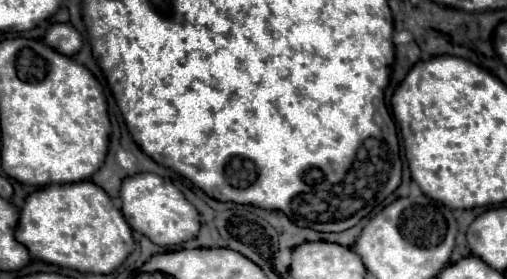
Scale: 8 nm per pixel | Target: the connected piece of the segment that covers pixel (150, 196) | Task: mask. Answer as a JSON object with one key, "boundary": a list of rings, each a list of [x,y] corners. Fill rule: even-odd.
{"boundary":[[[140,172],[124,178],[120,188],[119,198],[122,198],[122,214],[126,222],[148,236],[158,246],[174,246],[184,240],[190,240],[200,230],[200,214],[198,210],[184,198],[184,194],[158,174]]]}

